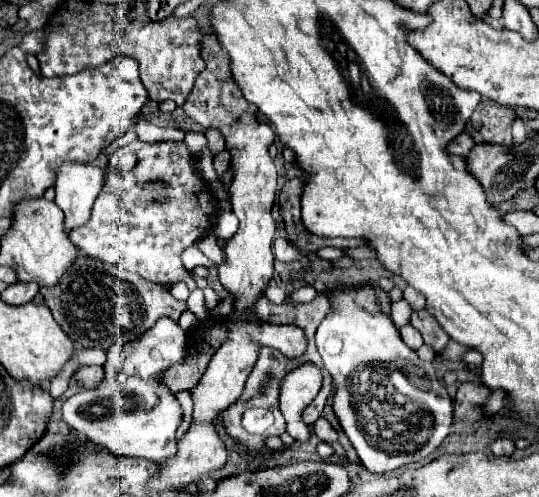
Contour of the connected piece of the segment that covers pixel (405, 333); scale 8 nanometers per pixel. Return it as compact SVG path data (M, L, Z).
M404 325L404 327L400 329L400 335L402 335L402 341L404 341L410 349L414 349L414 351L422 345L422 337L420 337L420 333L418 333L412 325Z

